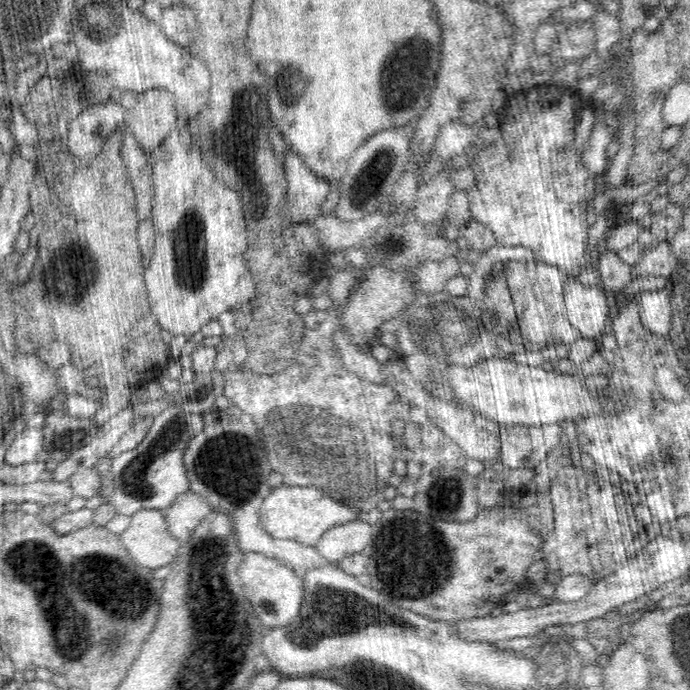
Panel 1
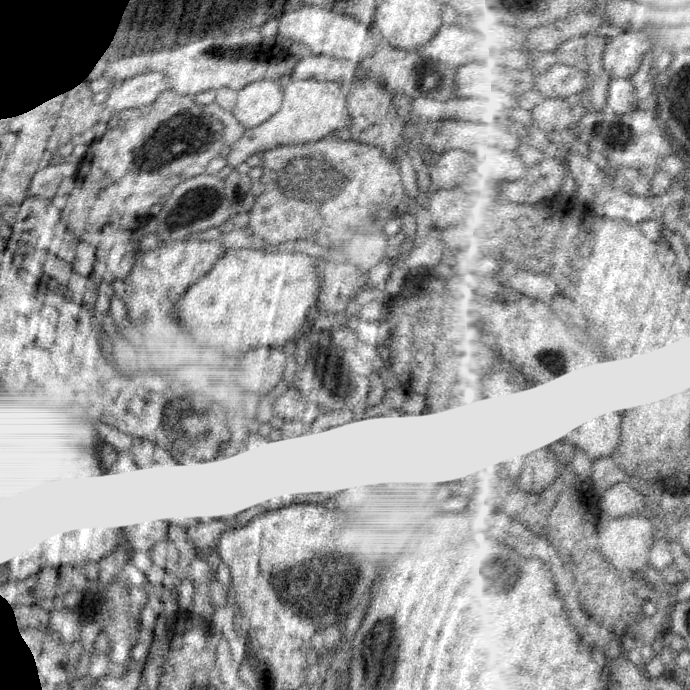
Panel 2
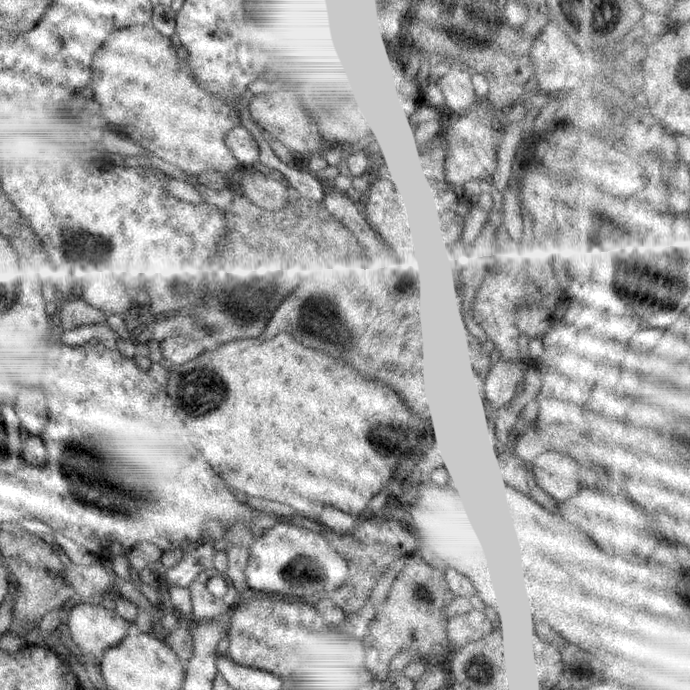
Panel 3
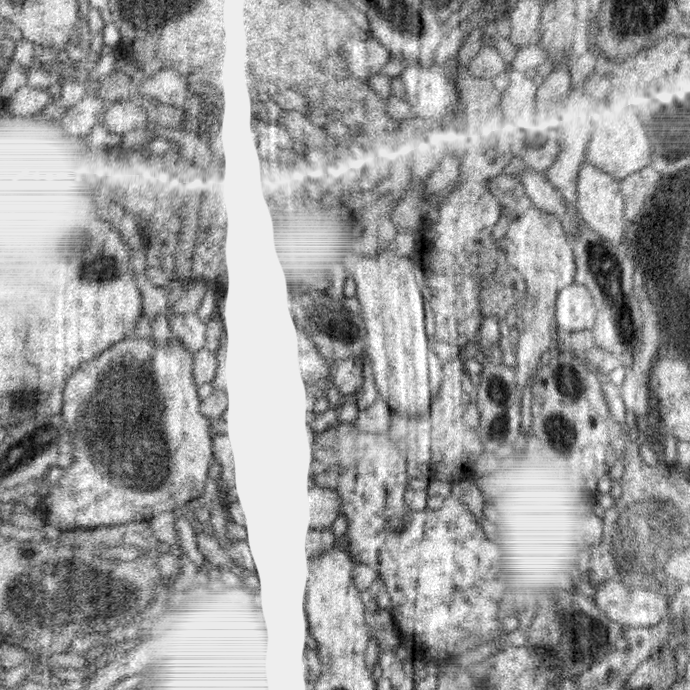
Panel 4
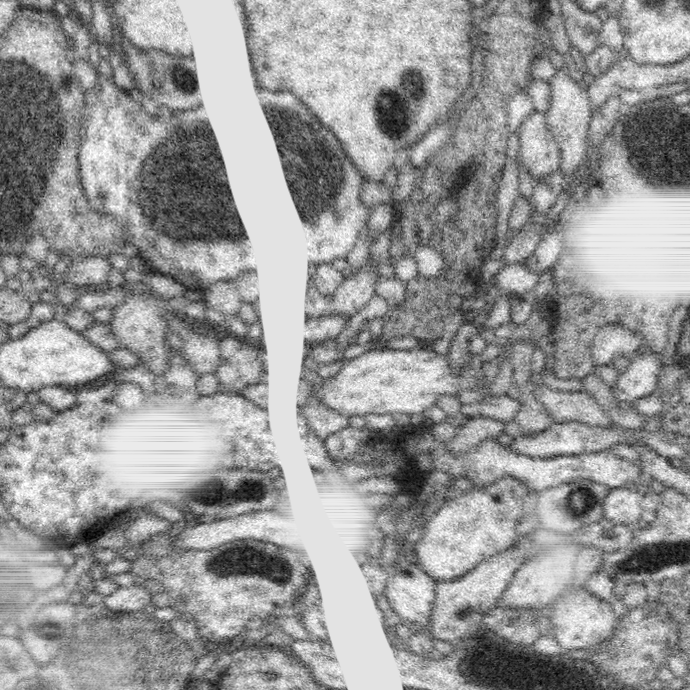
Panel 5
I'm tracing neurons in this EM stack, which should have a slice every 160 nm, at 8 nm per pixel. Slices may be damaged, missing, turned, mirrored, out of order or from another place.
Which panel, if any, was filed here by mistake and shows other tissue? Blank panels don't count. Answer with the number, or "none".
3

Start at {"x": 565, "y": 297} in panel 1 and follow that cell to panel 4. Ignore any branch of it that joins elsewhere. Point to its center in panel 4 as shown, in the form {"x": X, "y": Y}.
{"x": 320, "y": 505}

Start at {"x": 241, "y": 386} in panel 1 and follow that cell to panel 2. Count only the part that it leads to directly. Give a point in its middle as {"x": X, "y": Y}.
{"x": 323, "y": 188}

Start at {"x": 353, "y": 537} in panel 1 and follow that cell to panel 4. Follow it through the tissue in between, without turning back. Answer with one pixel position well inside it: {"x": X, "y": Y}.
{"x": 575, "y": 308}

